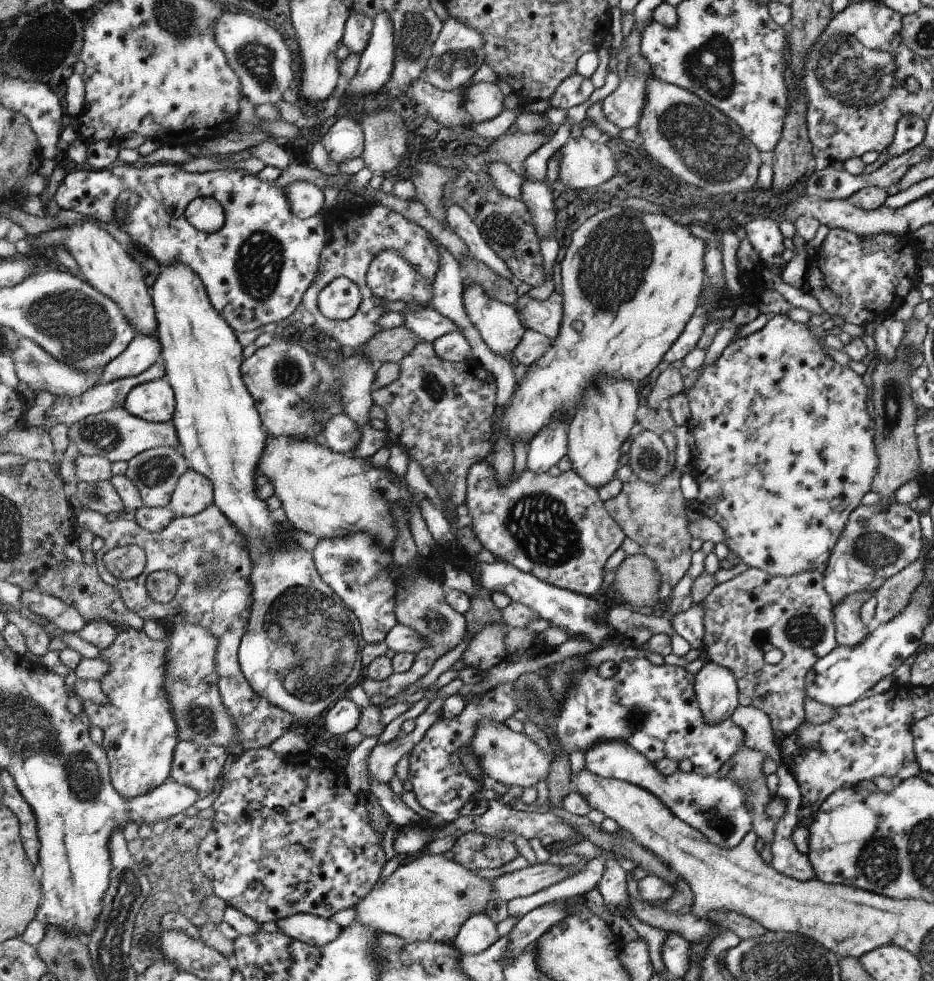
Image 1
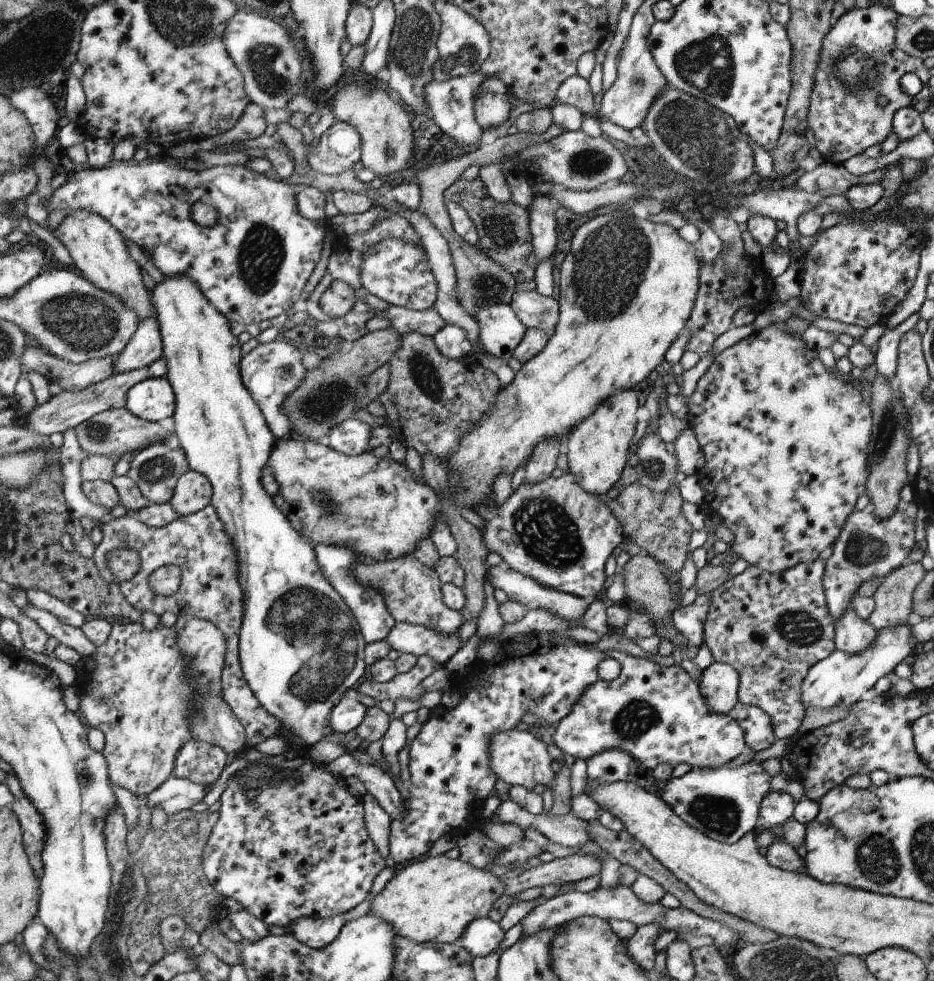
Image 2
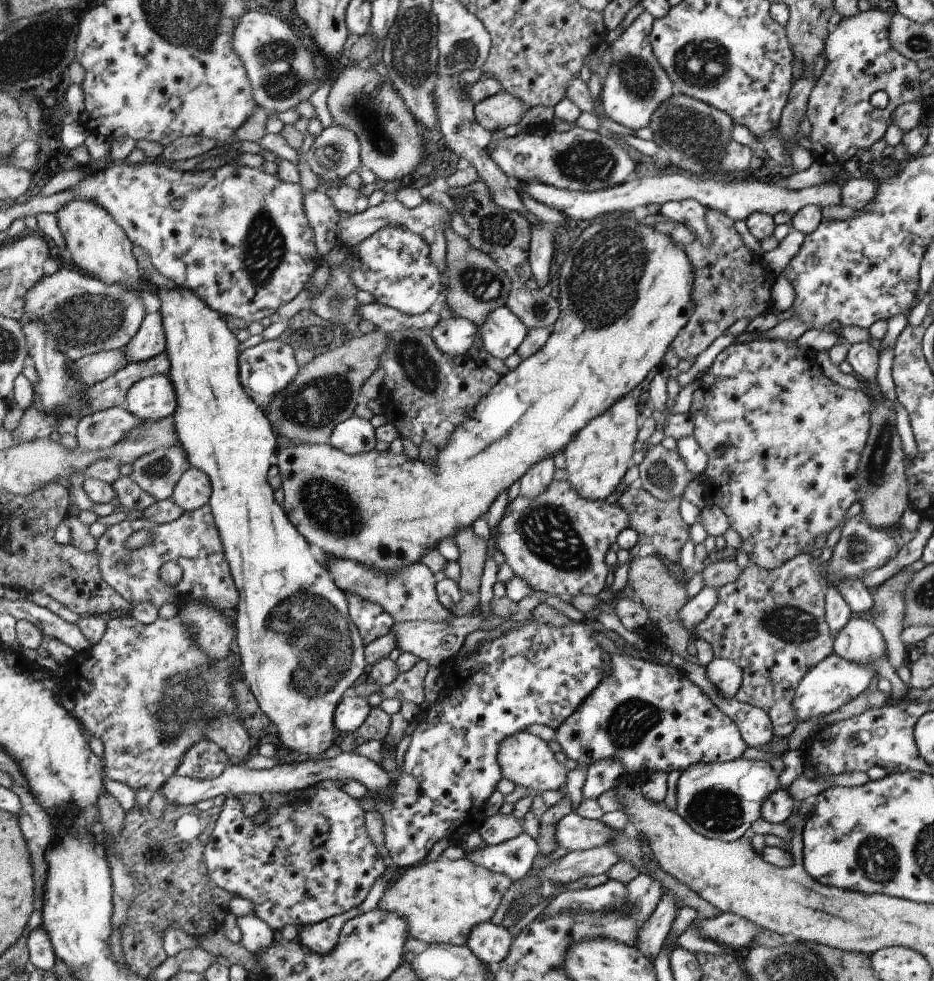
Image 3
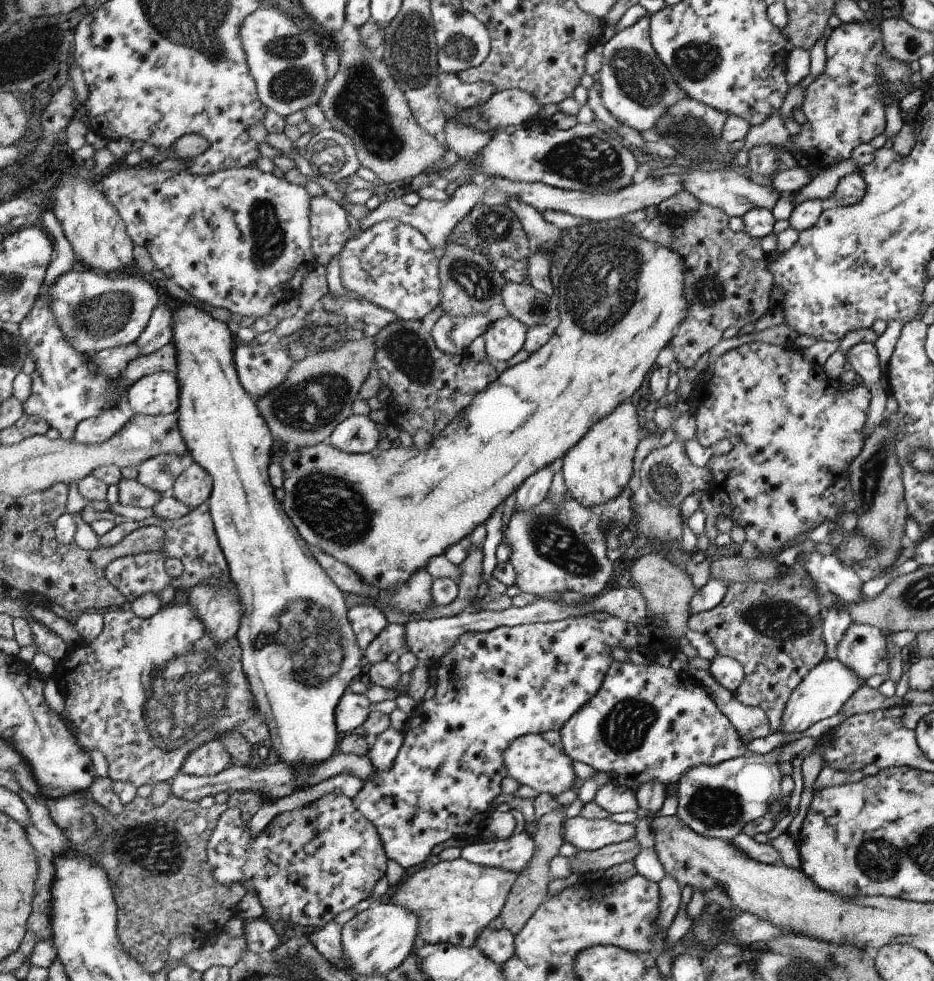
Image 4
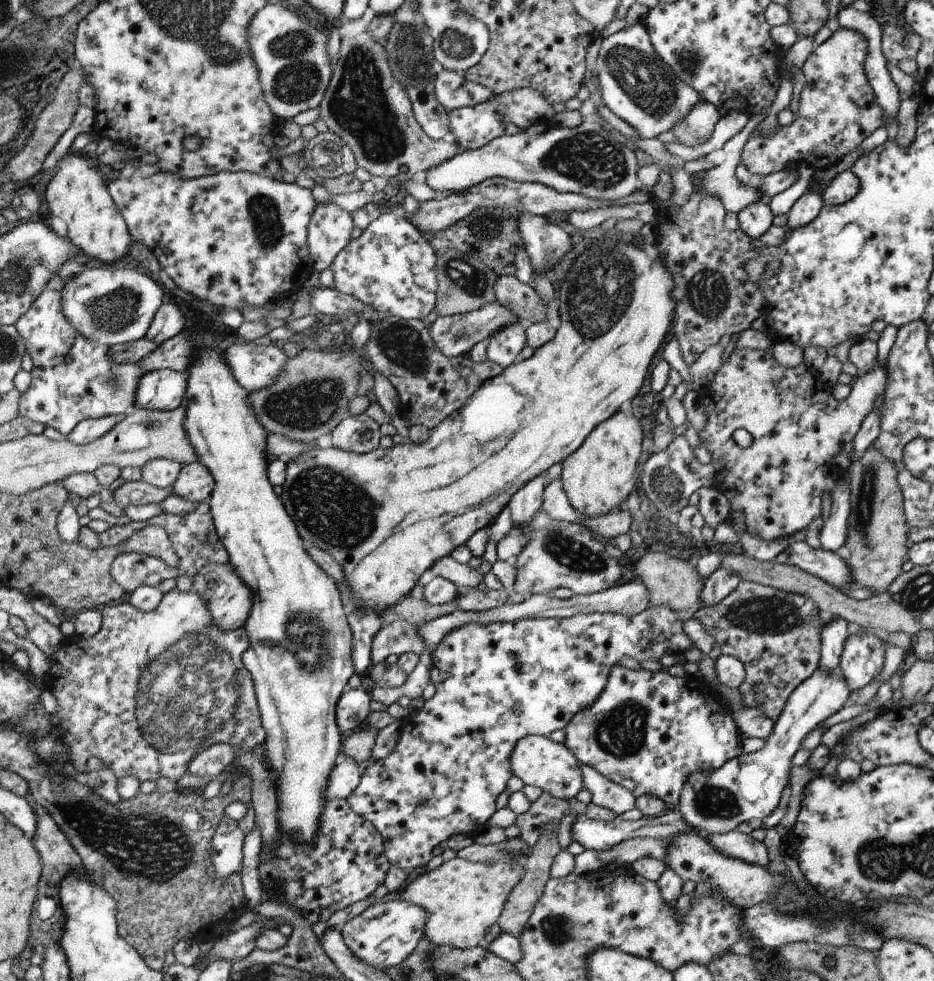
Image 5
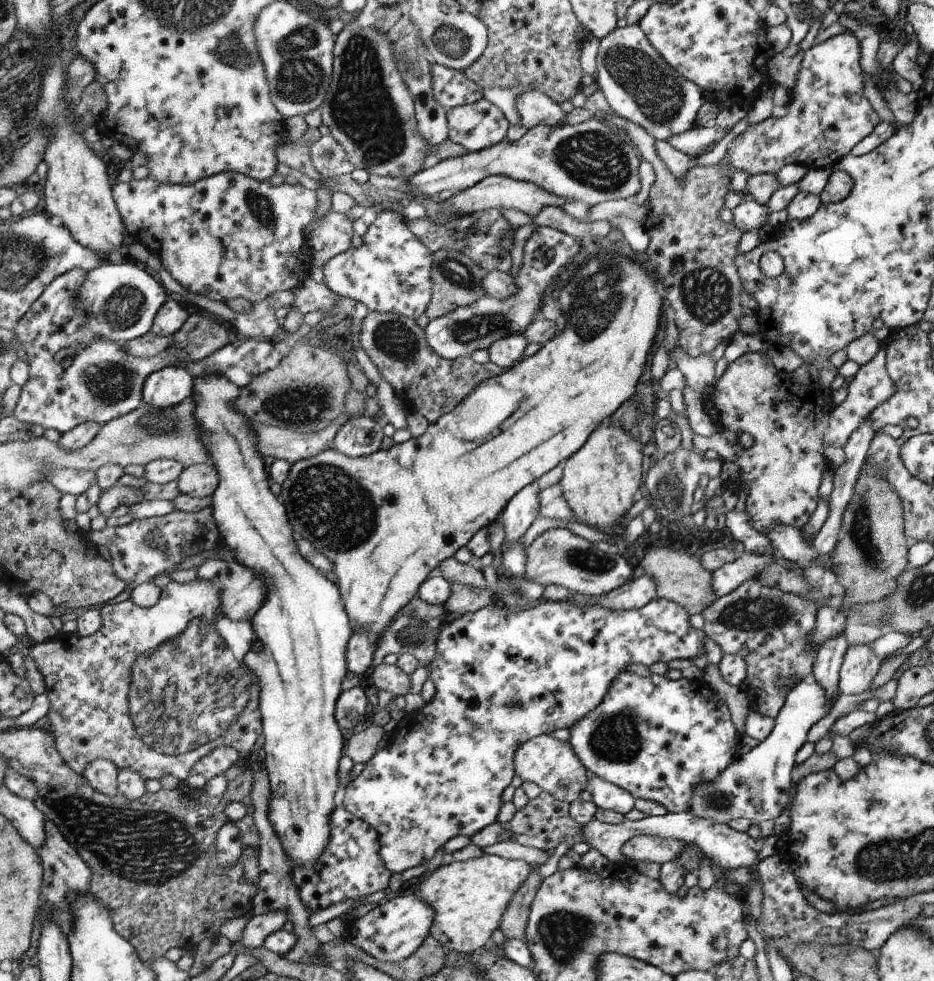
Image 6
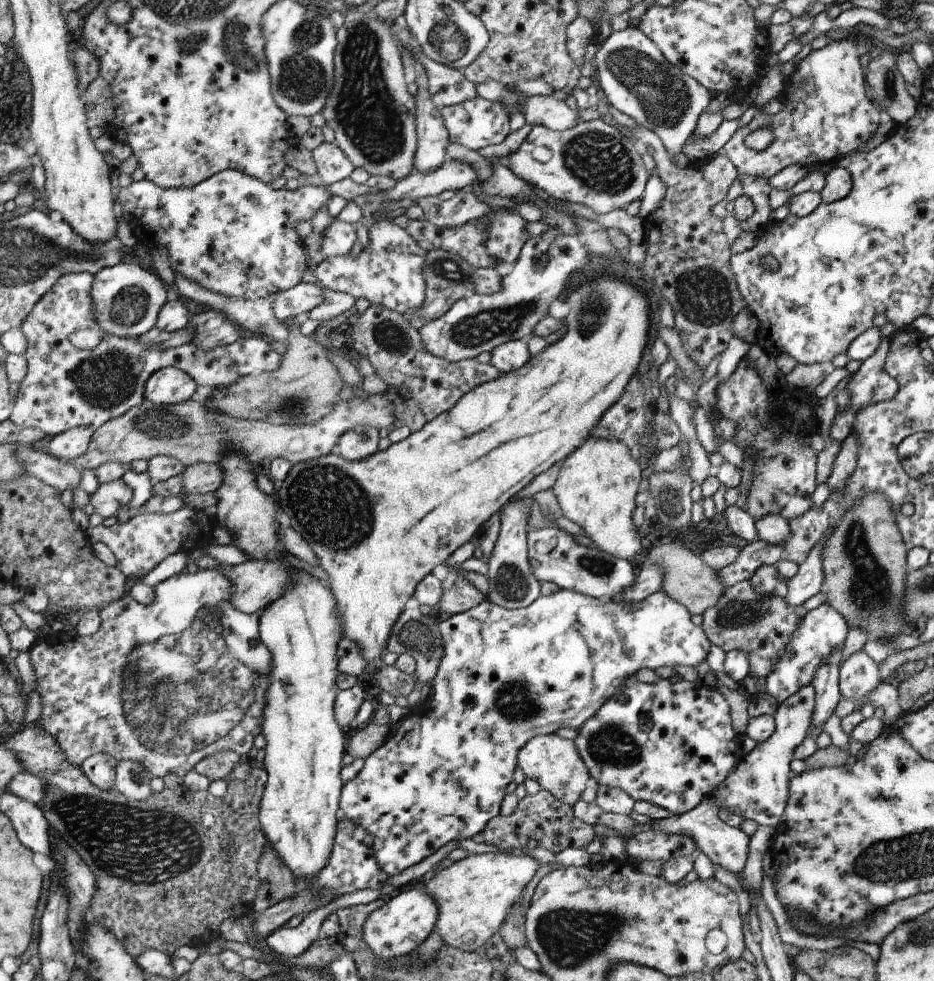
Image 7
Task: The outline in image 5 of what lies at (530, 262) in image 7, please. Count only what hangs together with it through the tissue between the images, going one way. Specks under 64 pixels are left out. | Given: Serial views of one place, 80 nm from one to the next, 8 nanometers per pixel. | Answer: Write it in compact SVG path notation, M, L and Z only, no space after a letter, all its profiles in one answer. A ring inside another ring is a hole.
M520 211L518 216L521 220L522 236L525 236L523 248L529 254L534 274L546 273L572 248L571 234L561 226L552 224L545 216L532 214L530 211ZM498 302L484 305L477 311L470 311L464 314L454 316L439 316L431 324L430 332L433 333L436 347L450 358L468 354L472 346L481 340L485 342L489 336L497 334L502 327L508 327L509 324L517 323L519 318L516 313L510 312L509 308Z

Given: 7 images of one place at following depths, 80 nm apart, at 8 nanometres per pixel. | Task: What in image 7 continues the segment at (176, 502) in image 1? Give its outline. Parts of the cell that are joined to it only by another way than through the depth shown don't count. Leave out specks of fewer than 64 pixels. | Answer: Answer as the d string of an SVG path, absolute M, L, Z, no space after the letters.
M196 463L186 466L182 476L183 490L186 494L214 493L224 482L224 470L218 463Z

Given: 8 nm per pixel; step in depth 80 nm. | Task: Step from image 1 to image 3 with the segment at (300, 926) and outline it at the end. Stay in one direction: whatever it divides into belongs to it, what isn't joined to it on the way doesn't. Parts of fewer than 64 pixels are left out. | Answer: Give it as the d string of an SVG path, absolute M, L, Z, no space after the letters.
M358 907L350 909L341 915L334 915L321 923L300 927L297 939L305 947L317 954L325 955L333 951L337 945L342 927L348 920L360 915Z

